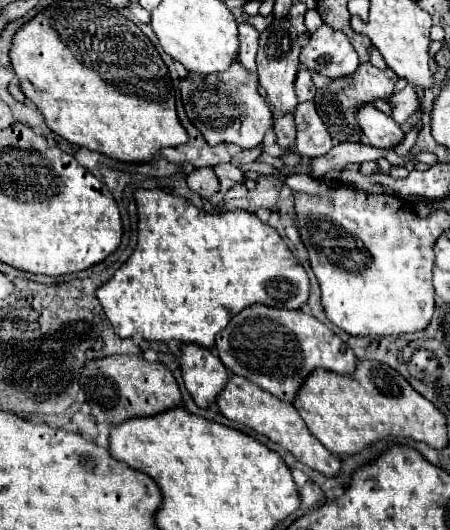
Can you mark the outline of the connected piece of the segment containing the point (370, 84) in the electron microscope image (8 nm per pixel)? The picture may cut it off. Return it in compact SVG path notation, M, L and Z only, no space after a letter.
M360 63L356 73L350 75L350 77L344 77L344 79L338 79L338 83L332 83L330 87L326 89L320 89L316 91L316 97L314 97L314 103L318 105L318 115L322 117L326 129L330 131L332 139L336 143L344 143L344 141L360 141L360 127L354 119L354 111L358 105L362 103L372 103L374 99L382 97L382 99L388 99L394 91L394 83L396 83L396 73L386 67L386 69L378 69L374 67L372 63Z

